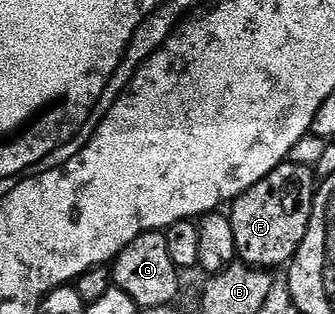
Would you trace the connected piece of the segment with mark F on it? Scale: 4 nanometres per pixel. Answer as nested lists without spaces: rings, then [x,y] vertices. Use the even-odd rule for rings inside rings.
[[[286,160],[267,178],[235,198],[230,206],[230,217],[239,261],[261,268],[284,268],[291,263],[310,224],[314,193],[312,178],[314,174],[309,167]]]

